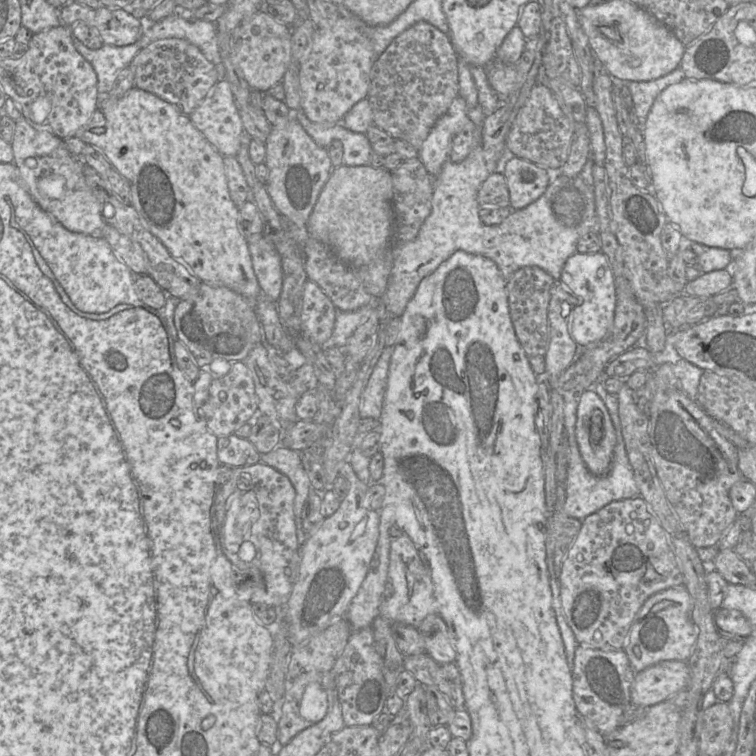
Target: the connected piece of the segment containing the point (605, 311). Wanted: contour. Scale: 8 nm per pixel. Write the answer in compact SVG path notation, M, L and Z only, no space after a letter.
M576 251L566 260L560 276L560 281L578 298L578 305L570 309L568 320L569 332L579 347L588 346L602 340L611 331L614 323L617 303L615 279L607 256L601 252L580 253Z

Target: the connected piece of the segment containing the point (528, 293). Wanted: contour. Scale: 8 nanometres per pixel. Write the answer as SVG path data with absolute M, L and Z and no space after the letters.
M537 266L518 269L507 281L510 317L514 330L527 356L544 356L549 345L548 306L554 278Z

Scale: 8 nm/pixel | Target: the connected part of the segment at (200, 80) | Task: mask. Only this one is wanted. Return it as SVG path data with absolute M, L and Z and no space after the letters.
M185 39L156 40L143 48L129 65L134 71L134 87L176 105L187 116L200 105L219 81L215 66L198 47Z

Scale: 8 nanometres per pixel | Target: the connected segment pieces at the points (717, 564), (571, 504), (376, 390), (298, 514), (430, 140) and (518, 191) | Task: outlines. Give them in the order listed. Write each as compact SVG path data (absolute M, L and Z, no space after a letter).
M720 549L714 558L713 566L728 584L755 587L755 575L751 566L742 560L733 549Z
M603 372L602 375L597 379L597 381L588 388L589 390L596 392L599 395L599 397L602 399L602 401L604 402L604 404L609 412L609 415L610 415L610 418L612 421L612 425L614 427L615 433L616 433L616 444L615 444L615 447L613 450L613 456L612 456L612 460L611 460L609 469L604 475L601 475L601 476L593 475L587 469L587 467L585 466L585 464L580 456L577 442L576 442L576 437L575 437L576 411L577 411L577 406L579 403L580 395L583 391L562 392L562 395L564 397L564 426L565 426L565 434L566 434L567 441L568 441L568 464L567 464L565 502L564 502L564 506L563 506L563 512L567 516L578 519L580 521L583 520L588 515L598 511L599 509L601 509L602 507L604 507L605 505L609 504L612 501L627 499L627 498L634 497L636 495L640 495L638 493L638 486L637 486L636 480L634 478L634 473L633 473L632 467L630 465L630 462L628 460L628 456L626 453L626 448L625 448L625 443L624 443L624 438L622 435L621 423L620 423L620 418L619 418L619 412L618 412L617 397L616 397L616 395L612 395L609 392L607 392L603 388L603 385L602 385L603 382L605 381L605 379L608 377L614 377L614 376L606 376L606 375L604 375L604 372Z
M386 346L370 374L360 398L361 418L379 419L381 416L392 353L393 346Z
M281 444L266 454L260 454L260 461L284 474L295 489L293 510L297 541L301 546L308 537L302 526L302 510L309 492L313 490L302 465L301 452L292 450Z
M458 95L434 124L419 149L418 158L433 179L449 159L453 139L466 122L468 112L465 100Z
M513 156L506 162L503 175L506 179L507 188L510 196L510 208L519 210L525 208L537 200L546 190L552 173L557 170L546 170L545 168L530 162L526 159Z

